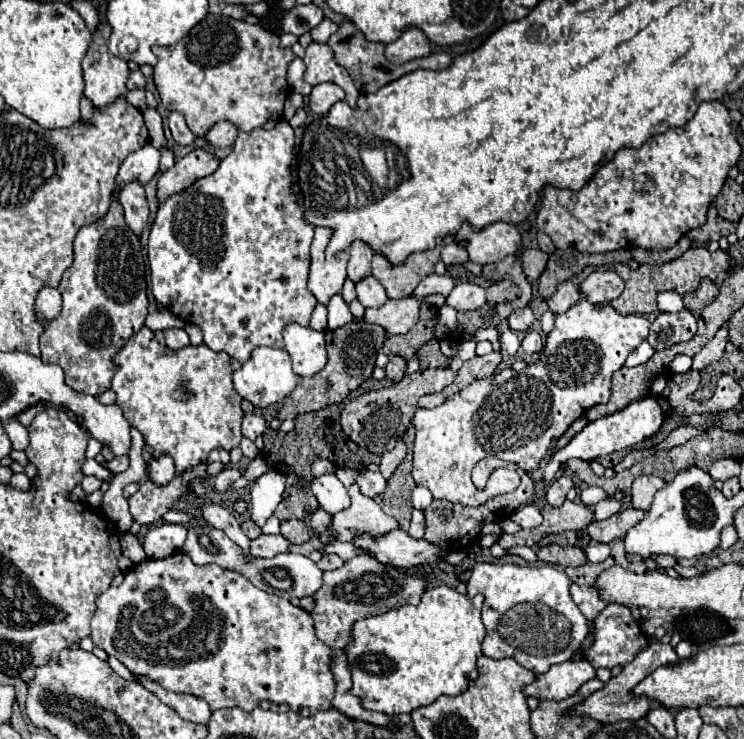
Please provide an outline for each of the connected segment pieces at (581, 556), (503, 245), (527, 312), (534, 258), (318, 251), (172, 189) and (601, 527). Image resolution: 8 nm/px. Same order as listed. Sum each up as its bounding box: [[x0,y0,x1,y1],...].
[[538,544,586,566],[456,222,522,264],[508,306,536,332],[520,250,548,282],[308,228,348,306],[156,150,218,204],[586,506,644,542]]

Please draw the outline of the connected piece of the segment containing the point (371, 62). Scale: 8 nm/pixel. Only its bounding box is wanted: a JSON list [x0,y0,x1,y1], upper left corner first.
[328,22,452,94]

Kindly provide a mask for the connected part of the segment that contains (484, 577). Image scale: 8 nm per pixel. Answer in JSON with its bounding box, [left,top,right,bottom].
[466,564,588,674]

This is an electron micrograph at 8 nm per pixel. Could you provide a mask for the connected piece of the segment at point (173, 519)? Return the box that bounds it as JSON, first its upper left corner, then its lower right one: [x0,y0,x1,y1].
[162,510,194,524]

